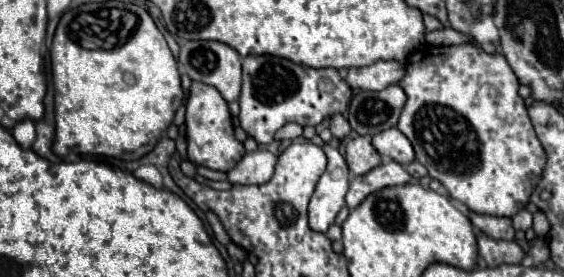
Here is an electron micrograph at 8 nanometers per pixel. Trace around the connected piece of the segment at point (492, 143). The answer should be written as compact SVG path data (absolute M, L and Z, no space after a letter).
M470 42L468 44L458 44L458 46L430 46L430 44L426 44L408 58L406 76L400 80L400 86L406 92L408 100L404 104L404 110L402 110L402 116L400 116L400 122L398 122L398 130L402 134L406 134L406 138L412 142L414 152L416 152L416 160L428 170L428 174L434 180L438 180L448 190L452 200L462 202L470 212L486 214L486 216L508 216L508 218L512 218L514 214L518 214L520 210L526 208L526 204L530 202L530 196L536 188L536 182L540 182L540 174L544 170L546 156L544 156L544 148L542 148L542 144L540 144L540 140L538 140L538 136L532 128L524 98L518 94L520 80L512 72L512 68L510 68L510 64L508 64L508 60L504 58L502 52L488 54L486 50L482 50L480 46L470 44Z

